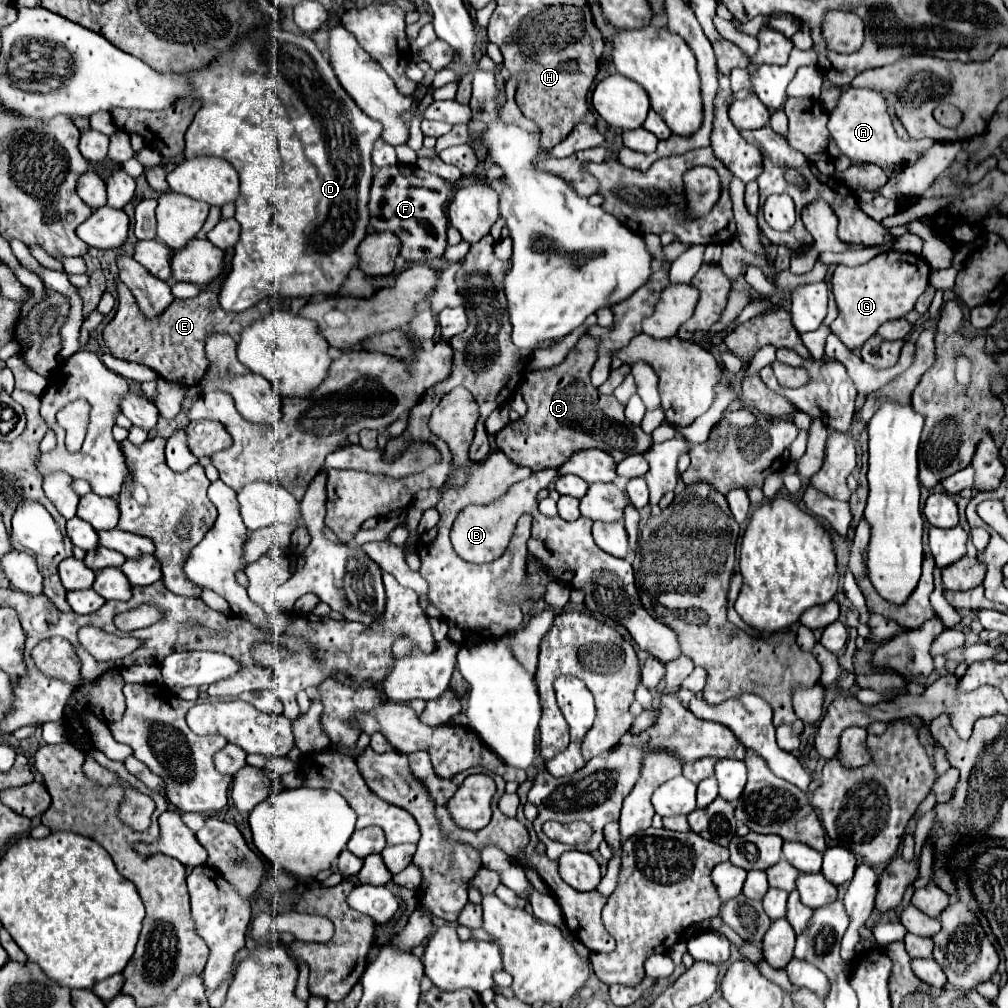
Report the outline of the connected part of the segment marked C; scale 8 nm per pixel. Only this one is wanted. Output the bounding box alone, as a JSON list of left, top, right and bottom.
[496,334,652,472]

